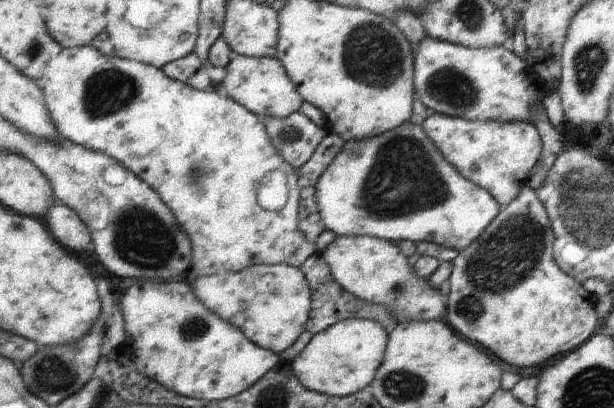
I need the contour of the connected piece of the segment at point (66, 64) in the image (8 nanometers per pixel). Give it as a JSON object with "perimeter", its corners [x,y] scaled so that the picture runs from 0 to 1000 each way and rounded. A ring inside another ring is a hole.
{"perimeter":[[[150,113],[104,118],[104,123],[98,125],[94,135],[90,135],[80,150],[75,179],[68,191],[55,201],[70,223],[75,267],[80,272],[83,294],[90,301],[94,326],[104,343],[114,348],[114,353],[137,358],[147,370],[173,377],[176,385],[189,392],[197,407],[202,407],[223,436],[228,436],[239,456],[244,456],[270,505],[277,510],[296,561],[306,574],[313,603],[311,654],[322,679],[391,664],[415,650],[463,647],[487,657],[492,654],[492,647],[505,627],[520,618],[515,596],[505,596],[502,588],[497,588],[484,559],[487,525],[484,417],[472,407],[472,402],[467,402],[453,375],[453,368],[443,355],[427,294],[362,225],[318,221],[296,201],[277,194],[262,169],[249,159],[238,159],[189,137],[168,137]],[[231,382],[244,382],[244,392],[251,392],[251,397],[231,397]],[[446,417],[461,422],[469,439],[469,495],[456,520],[430,515],[419,495],[419,471],[427,436]]]}

